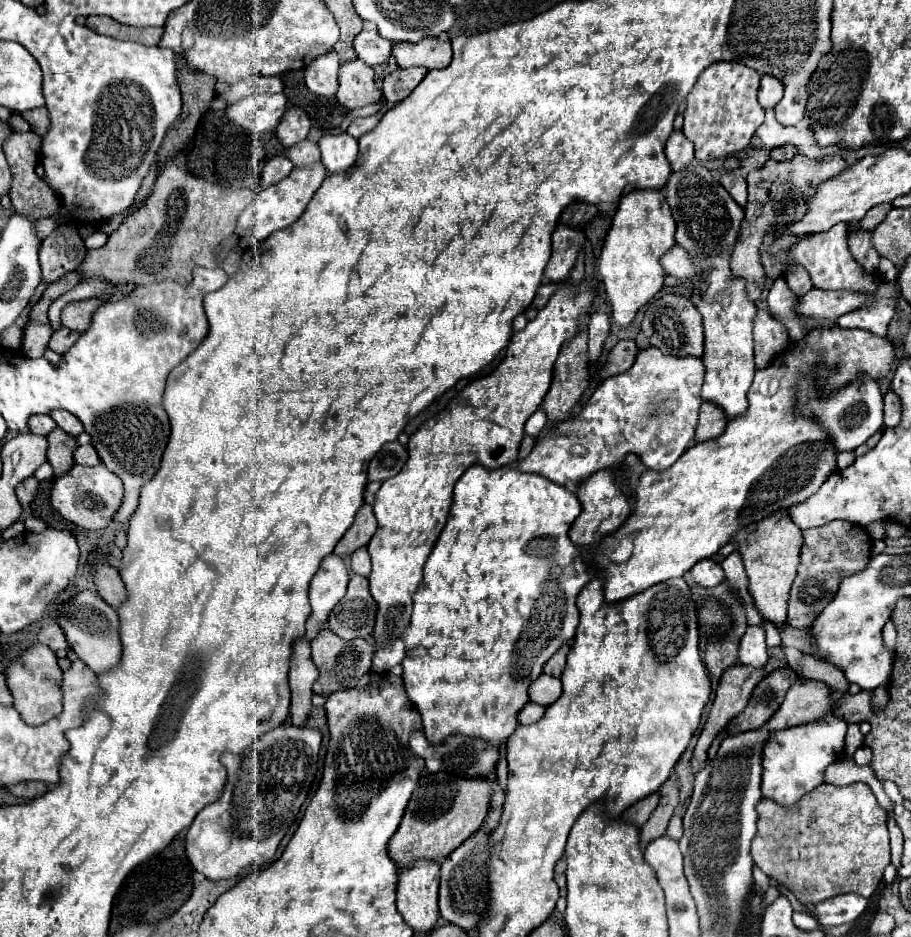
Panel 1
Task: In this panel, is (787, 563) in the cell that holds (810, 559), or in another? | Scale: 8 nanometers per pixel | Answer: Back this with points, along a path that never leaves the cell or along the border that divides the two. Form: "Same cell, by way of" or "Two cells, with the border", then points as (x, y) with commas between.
Two cells, with the border (786, 625), (790, 591), (798, 572), (800, 551), (804, 542), (802, 531)

